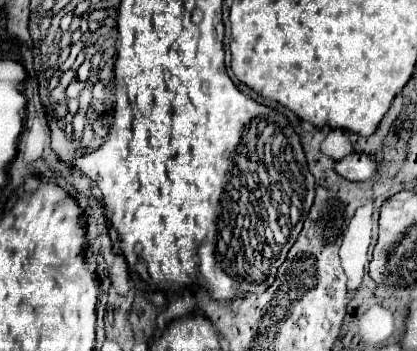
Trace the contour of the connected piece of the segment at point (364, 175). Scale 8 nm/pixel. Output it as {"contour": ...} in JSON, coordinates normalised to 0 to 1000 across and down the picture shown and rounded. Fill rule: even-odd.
{"contour":[[[839,436],[825,453],[806,459],[806,493],[815,493],[825,510],[839,510],[839,516],[892,510],[906,476],[911,476],[906,447],[878,442],[878,436]]]}

